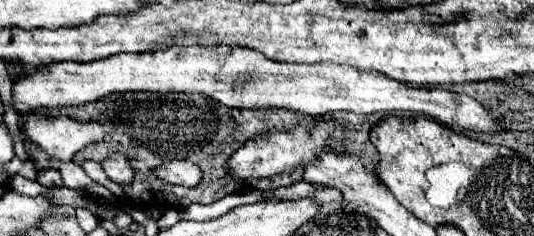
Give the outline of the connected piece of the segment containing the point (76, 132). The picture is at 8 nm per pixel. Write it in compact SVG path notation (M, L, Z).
M21 114L25 120L25 134L31 142L41 146L47 154L69 162L75 152L89 142L97 142L105 136L97 124L81 124L69 118L45 118L35 114Z

